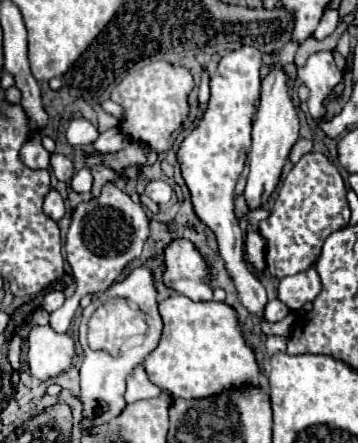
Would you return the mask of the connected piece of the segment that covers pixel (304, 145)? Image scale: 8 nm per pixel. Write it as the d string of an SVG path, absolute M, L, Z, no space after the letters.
M300 138L300 140L292 146L292 150L290 150L290 160L292 160L292 164L296 164L296 162L298 162L298 158L300 158L302 154L310 152L310 150L312 150L312 140Z

